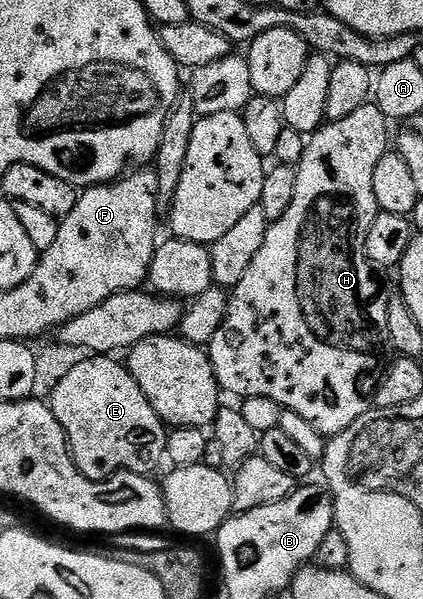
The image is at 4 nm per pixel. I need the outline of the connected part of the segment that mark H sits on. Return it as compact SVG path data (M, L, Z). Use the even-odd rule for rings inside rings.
M368 104L357 108L357 112L345 116L345 120L327 122L319 127L314 134L307 138L307 147L301 156L295 175L297 188L293 191L293 204L285 211L281 220L270 223L265 232L265 244L261 244L253 264L241 276L236 286L229 290L229 308L221 328L217 328L217 336L209 344L209 353L215 378L219 382L220 391L236 394L239 400L253 396L265 396L265 400L273 400L284 410L297 412L304 420L309 420L317 432L325 436L334 436L345 432L361 416L365 416L371 409L375 400L375 393L379 381L383 379L385 361L383 353L389 350L389 312L387 311L388 291L383 291L381 283L375 279L376 267L371 265L369 256L365 252L365 236L372 226L373 220L381 213L377 204L377 196L373 196L373 168L377 168L377 160L388 153L389 138L387 142L387 126L389 119L383 115L381 108Z

